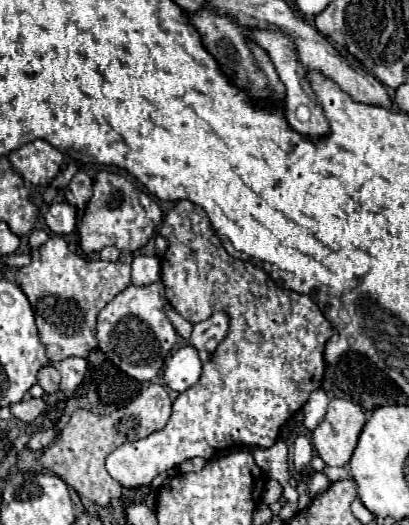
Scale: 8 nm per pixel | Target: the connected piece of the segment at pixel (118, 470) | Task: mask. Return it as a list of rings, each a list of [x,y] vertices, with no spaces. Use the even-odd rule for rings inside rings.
[[[179,200],[163,218],[157,234],[167,240],[167,250],[161,258],[161,280],[169,304],[192,324],[206,320],[214,312],[225,312],[229,316],[229,332],[203,364],[199,382],[181,392],[173,402],[173,414],[167,426],[147,438],[127,442],[107,456],[107,472],[125,488],[151,484],[157,474],[195,456],[211,460],[215,454],[233,446],[271,448],[281,426],[303,408],[309,392],[315,392],[321,386],[325,372],[325,344],[335,332],[331,322],[309,296],[279,288],[261,268],[229,256],[219,238],[211,232],[209,218],[201,206],[189,200]]]

